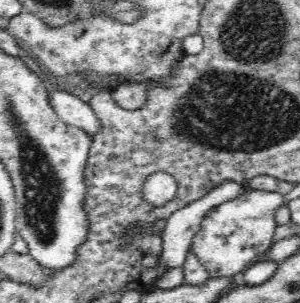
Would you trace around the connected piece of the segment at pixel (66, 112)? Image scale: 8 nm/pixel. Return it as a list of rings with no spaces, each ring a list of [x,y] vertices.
[[[53,86],[47,95],[50,106],[63,123],[82,128],[89,135],[101,128],[93,110],[74,93]]]

